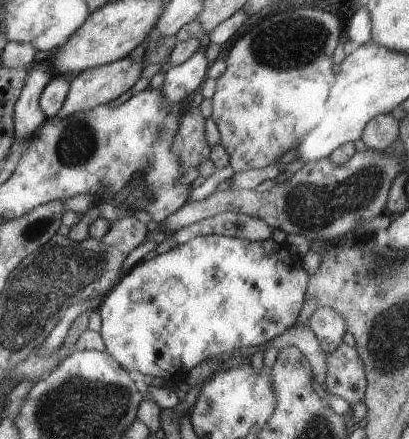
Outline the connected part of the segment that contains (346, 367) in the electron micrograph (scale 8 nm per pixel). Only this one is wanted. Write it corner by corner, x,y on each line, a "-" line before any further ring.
342,345
326,355
327,393
341,397
353,407
366,396
366,374
359,353
353,345

